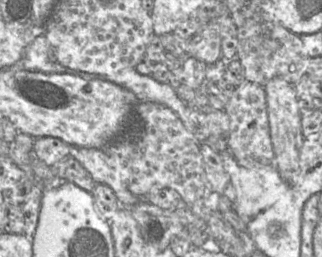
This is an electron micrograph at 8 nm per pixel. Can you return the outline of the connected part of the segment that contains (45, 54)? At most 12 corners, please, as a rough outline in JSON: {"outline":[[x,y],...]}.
{"outline":[[43,33],[32,39],[17,65],[27,71],[95,74],[60,64]]}

